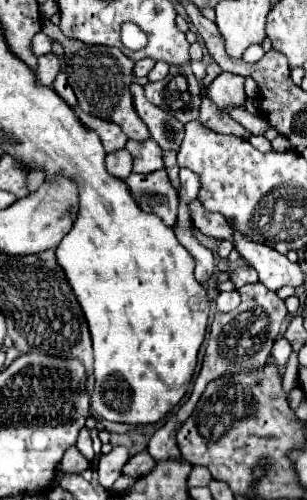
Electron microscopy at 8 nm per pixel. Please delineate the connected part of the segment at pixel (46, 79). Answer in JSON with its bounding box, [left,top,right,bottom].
[35,52,59,86]

